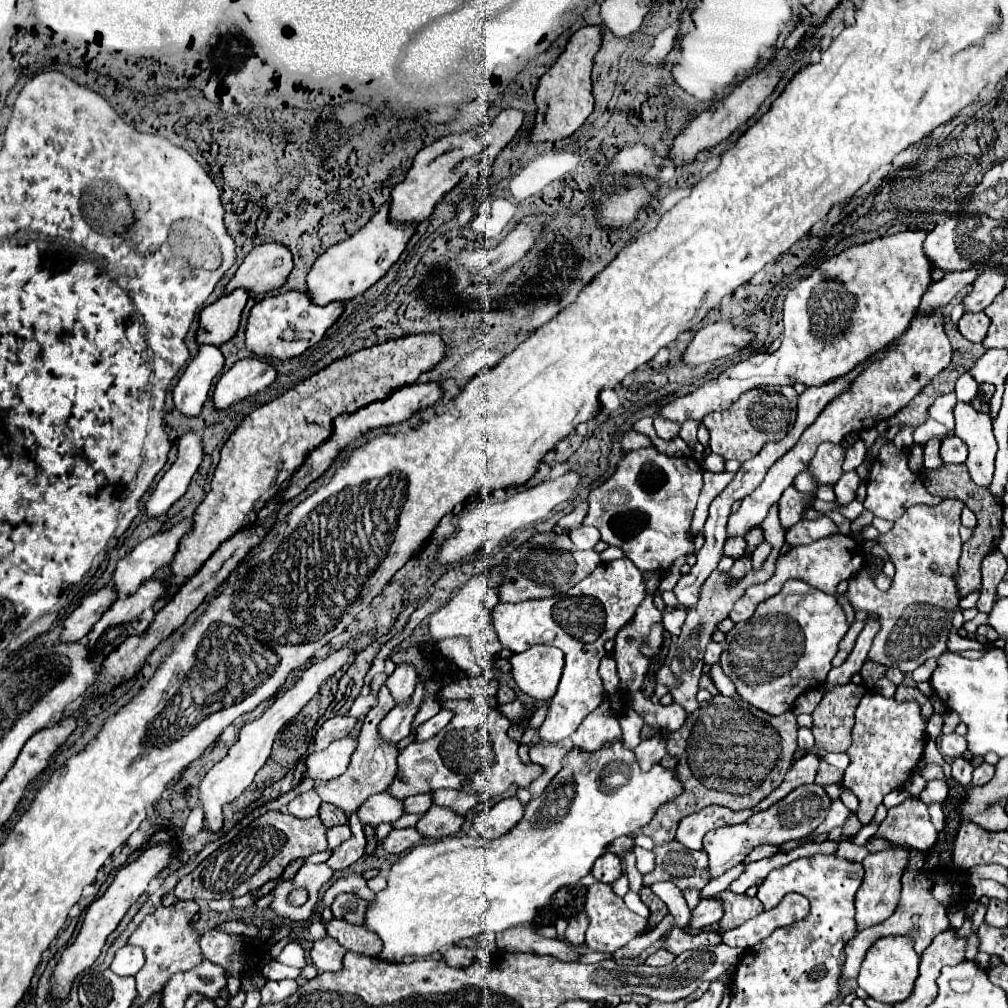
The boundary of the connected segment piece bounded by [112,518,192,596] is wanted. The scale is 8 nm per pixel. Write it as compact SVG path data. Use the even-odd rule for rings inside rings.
M184 518L172 528L150 536L148 540L140 542L126 558L122 558L116 566L112 582L120 596L134 594L136 588L150 580L156 570L170 564L178 552L180 540L192 530L192 520Z

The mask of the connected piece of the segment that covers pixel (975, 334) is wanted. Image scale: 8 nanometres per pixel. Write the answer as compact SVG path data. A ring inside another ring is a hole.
M966 312L960 322L958 330L960 334L970 342L982 342L990 326L990 318L984 312Z

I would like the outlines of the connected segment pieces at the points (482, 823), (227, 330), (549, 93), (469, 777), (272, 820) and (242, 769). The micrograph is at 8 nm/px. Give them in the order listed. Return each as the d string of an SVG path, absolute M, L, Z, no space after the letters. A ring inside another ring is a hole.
M512 796L512 798L504 798L498 804L494 804L492 808L488 808L486 812L478 814L472 822L472 828L486 840L498 838L502 834L506 834L524 814L522 802Z
M236 290L228 296L218 298L208 308L204 308L200 312L200 328L196 332L196 342L200 346L212 344L220 348L230 338L234 338L234 334L238 332L240 314L246 300L248 300L248 292Z
M598 26L580 28L576 34L572 34L570 42L566 44L566 50L558 56L554 66L550 66L546 74L540 78L534 94L536 122L534 122L534 128L530 130L532 142L556 142L556 140L568 138L590 116L594 108L590 70L592 70L592 58L600 48L600 40L602 36Z
M444 700L442 708L452 710L454 718L430 740L408 744L400 752L398 774L386 790L392 798L402 800L438 788L464 790L468 794L502 794L510 784L526 788L542 774L540 764L520 760L518 742L508 736L510 720L492 710L486 700Z
M266 812L260 818L256 818L252 824L248 824L244 830L240 830L230 842L222 844L218 850L214 850L202 864L198 864L198 868L194 872L190 872L188 876L184 876L176 888L174 894L178 900L214 900L214 898L238 898L244 896L248 892L254 892L258 888L262 888L268 880L280 878L284 868L298 860L298 858L306 858L314 852L322 852L326 850L326 826L322 824L322 820L318 816L314 818L294 818L290 814L284 812Z
M352 638L348 644L344 644L340 650L332 652L326 660L320 660L316 664L312 664L308 670L304 670L304 674L300 676L300 680L280 698L276 698L276 702L264 712L262 718L258 720L252 720L252 722L246 722L240 730L240 736L236 740L236 744L228 750L228 756L222 758L216 766L212 766L208 770L208 774L204 776L202 784L200 784L200 802L202 802L202 808L204 808L204 816L206 816L206 824L212 832L218 832L222 828L222 806L226 802L232 802L234 798L238 798L244 788L248 788L256 776L256 772L266 764L266 760L270 758L270 750L272 750L272 744L274 744L274 738L276 734L280 732L280 728L290 720L294 718L320 690L320 686L330 678L334 676L338 670L342 670L342 666L348 662L350 654L354 652L354 646L356 646L356 638Z

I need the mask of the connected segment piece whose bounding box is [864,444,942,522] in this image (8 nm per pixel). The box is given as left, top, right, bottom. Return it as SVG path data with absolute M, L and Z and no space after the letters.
M888 444L880 450L878 460L874 460L870 476L868 476L868 496L864 500L864 508L870 510L878 518L886 520L898 520L910 506L914 504L938 504L942 498L932 496L926 492L922 480L910 472L908 468L908 456L903 449L894 448L894 444Z

